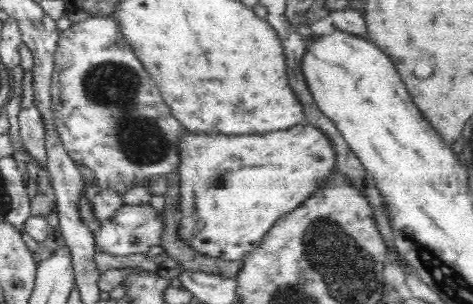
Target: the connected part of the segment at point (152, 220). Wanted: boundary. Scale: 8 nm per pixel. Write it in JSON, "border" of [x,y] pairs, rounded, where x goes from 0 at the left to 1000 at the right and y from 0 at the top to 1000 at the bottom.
{"border":[[[260,674],[243,697],[235,724],[218,730],[201,750],[199,789],[205,826],[243,842],[273,842],[281,836],[311,836],[323,809],[338,809],[349,737],[342,704],[319,674]]]}

